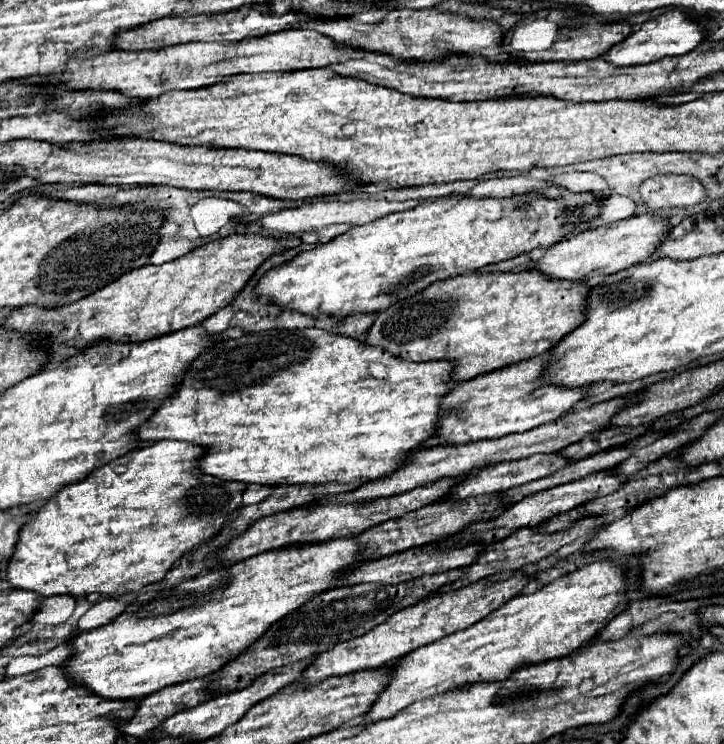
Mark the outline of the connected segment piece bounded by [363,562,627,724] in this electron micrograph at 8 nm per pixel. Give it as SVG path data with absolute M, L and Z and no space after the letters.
M589 564L583 566L567 576L557 578L555 582L543 586L541 590L533 594L519 594L505 602L501 608L491 612L487 618L475 622L475 626L469 626L467 630L453 632L451 636L445 636L441 640L435 640L431 644L425 644L407 656L403 656L397 664L389 670L389 682L385 690L379 694L375 704L363 714L363 724L371 724L377 720L385 720L395 716L399 710L411 706L417 700L427 700L439 694L445 694L455 688L465 688L475 682L497 682L507 680L515 670L527 664L541 664L553 658L565 658L571 652L579 650L587 640L591 640L613 616L621 614L625 610L625 570L613 564Z

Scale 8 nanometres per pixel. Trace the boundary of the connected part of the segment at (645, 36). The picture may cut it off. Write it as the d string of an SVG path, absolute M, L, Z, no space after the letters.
M671 10L667 14L661 14L657 18L651 18L651 20L643 22L637 32L629 34L625 40L621 40L619 44L611 46L603 54L603 60L609 60L609 64L619 64L619 66L649 64L649 62L661 60L665 56L681 56L681 54L687 54L695 46L699 46L701 40L703 40L703 28L697 26L685 12Z

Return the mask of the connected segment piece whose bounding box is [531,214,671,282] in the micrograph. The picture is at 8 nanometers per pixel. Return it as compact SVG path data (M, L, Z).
M643 214L643 216L633 216L625 218L619 222L605 224L595 230L587 230L575 236L569 236L551 248L535 260L531 270L541 272L543 276L551 280L569 280L569 282L593 282L597 276L607 276L615 274L619 270L625 270L633 264L639 264L653 256L655 246L663 236L667 236L667 230L671 224L667 220L655 220L653 214Z

